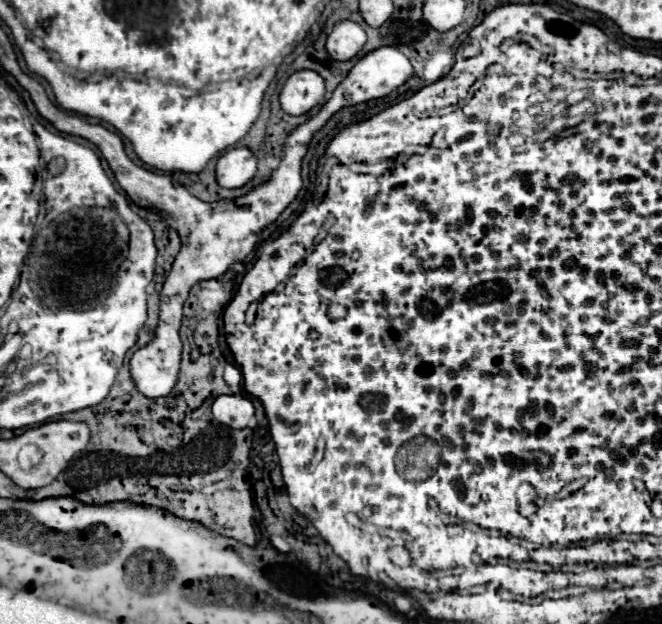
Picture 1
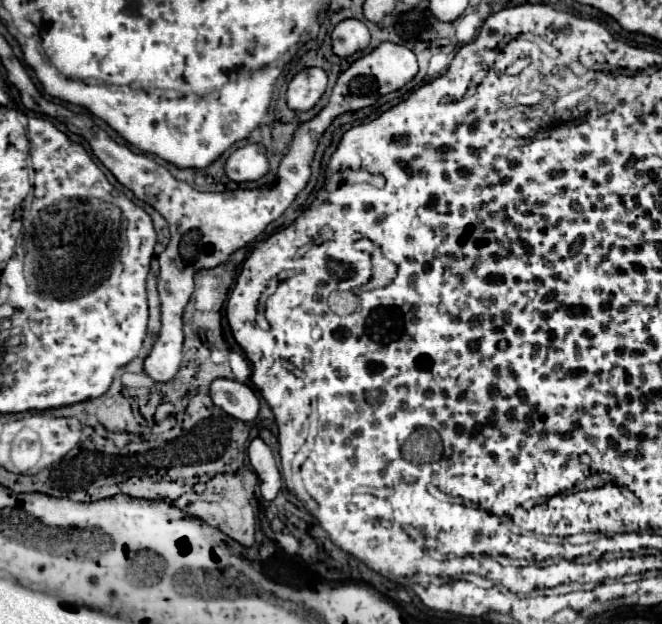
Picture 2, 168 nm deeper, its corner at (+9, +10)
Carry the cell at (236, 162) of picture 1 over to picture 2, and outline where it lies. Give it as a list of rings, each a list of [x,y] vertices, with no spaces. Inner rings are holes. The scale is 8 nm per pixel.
[[[249,143],[245,147],[235,149],[225,163],[227,177],[237,181],[237,183],[257,181],[267,171],[269,171],[267,149],[263,145],[255,145],[255,143]]]

